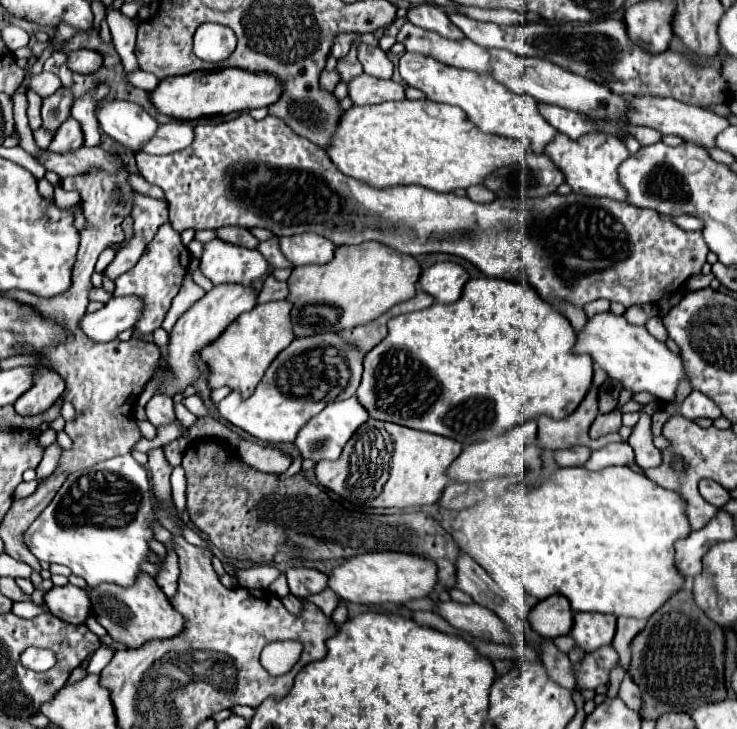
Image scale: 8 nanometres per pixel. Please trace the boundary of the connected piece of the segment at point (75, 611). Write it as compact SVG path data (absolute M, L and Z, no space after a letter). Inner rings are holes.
M72 584L54 586L50 592L44 594L44 604L56 618L70 624L84 624L86 618L92 614L88 590L76 588Z

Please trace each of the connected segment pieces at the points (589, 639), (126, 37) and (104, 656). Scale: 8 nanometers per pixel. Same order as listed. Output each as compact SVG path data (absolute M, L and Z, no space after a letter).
M574 614L574 626L570 636L574 638L576 646L584 652L594 652L602 646L612 644L616 632L616 618L610 614Z
M110 10L110 14L106 14L110 32L112 32L112 42L116 46L116 52L122 58L122 66L126 72L136 72L138 60L134 54L136 48L136 26L130 18L122 16L120 10Z
M102 646L92 658L90 658L90 664L88 664L88 672L92 672L92 674L100 674L100 670L112 660L112 656L114 656L114 650L112 648L106 648L106 646Z

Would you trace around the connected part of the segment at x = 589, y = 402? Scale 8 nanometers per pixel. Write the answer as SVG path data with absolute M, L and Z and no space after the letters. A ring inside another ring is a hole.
M592 388L580 402L580 406L564 420L552 420L546 416L538 418L536 446L540 450L562 450L572 446L588 446L590 450L602 448L608 444L606 436L598 440L592 440L588 436L588 428L596 416L598 416L598 400L596 400L596 388Z

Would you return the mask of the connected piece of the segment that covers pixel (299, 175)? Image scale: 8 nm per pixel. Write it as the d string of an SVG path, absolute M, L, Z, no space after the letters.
M242 112L238 118L220 124L198 124L188 148L166 156L138 152L136 164L138 172L150 184L164 190L170 208L170 226L176 232L188 228L216 230L220 226L260 226L276 236L314 232L330 238L336 246L374 240L410 256L432 252L454 254L472 262L486 276L528 282L538 290L540 298L556 310L562 310L566 304L584 308L584 304L598 298L620 302L624 308L658 302L666 292L680 290L690 276L700 274L706 254L710 252L702 232L686 232L674 222L662 220L654 210L642 210L628 202L614 202L610 198L586 198L572 192L566 196L548 194L526 200L496 198L488 204L474 204L452 192L430 194L430 190L420 190L420 186L370 190L364 182L346 178L338 168L334 168L322 148L298 136L276 116L254 120L248 112Z

